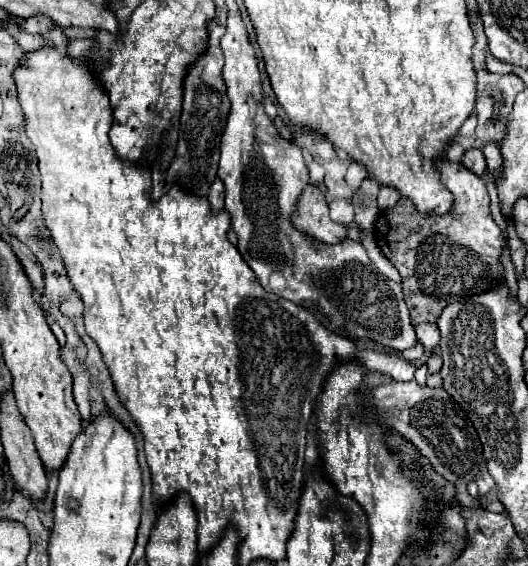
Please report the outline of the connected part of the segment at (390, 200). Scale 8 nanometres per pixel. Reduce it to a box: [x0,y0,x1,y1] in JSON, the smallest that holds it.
[378,186,400,210]

